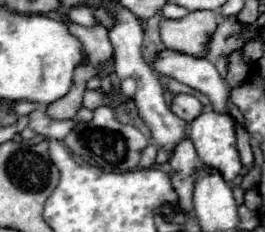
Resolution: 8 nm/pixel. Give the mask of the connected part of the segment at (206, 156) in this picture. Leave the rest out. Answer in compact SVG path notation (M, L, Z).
M202 112L190 124L190 138L202 166L216 168L226 182L232 182L240 174L242 162L236 150L236 120L230 114Z

